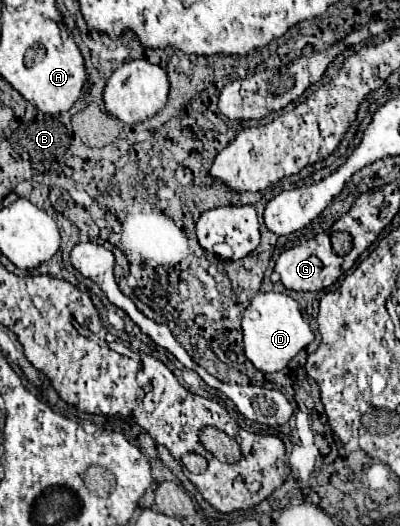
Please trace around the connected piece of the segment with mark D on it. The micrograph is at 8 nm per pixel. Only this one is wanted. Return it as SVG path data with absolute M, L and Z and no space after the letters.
M275 291L257 293L249 301L249 307L243 313L241 329L247 359L265 373L281 371L301 349L305 349L313 341L313 331L303 319L299 303L293 297Z

